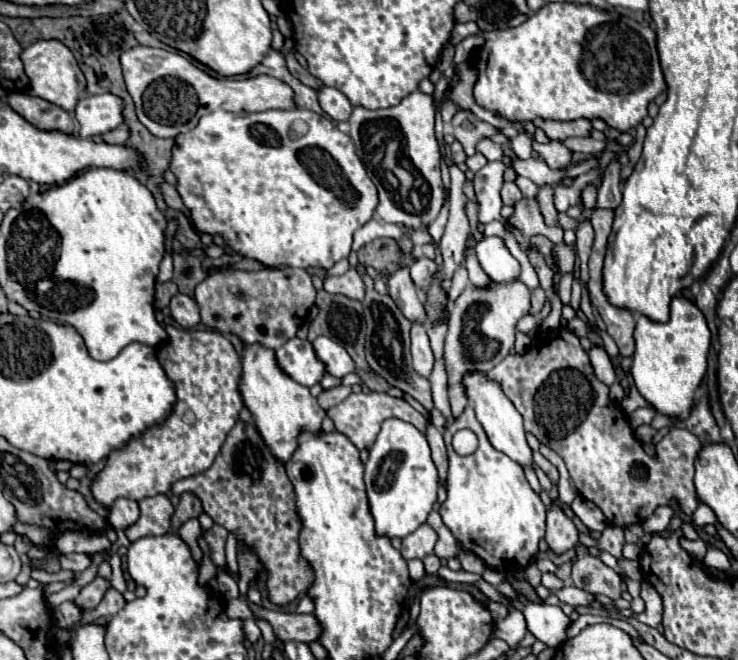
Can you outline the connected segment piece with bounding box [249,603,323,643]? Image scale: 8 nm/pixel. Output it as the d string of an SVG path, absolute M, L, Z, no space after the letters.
M249 603L249 607L251 607L251 611L255 615L265 617L273 625L273 631L275 631L277 639L281 639L283 643L285 641L305 641L305 643L313 643L313 641L319 641L319 637L323 633L323 627L321 627L321 623L317 621L315 615L277 613L277 611L267 611L267 609L255 607L251 603Z

